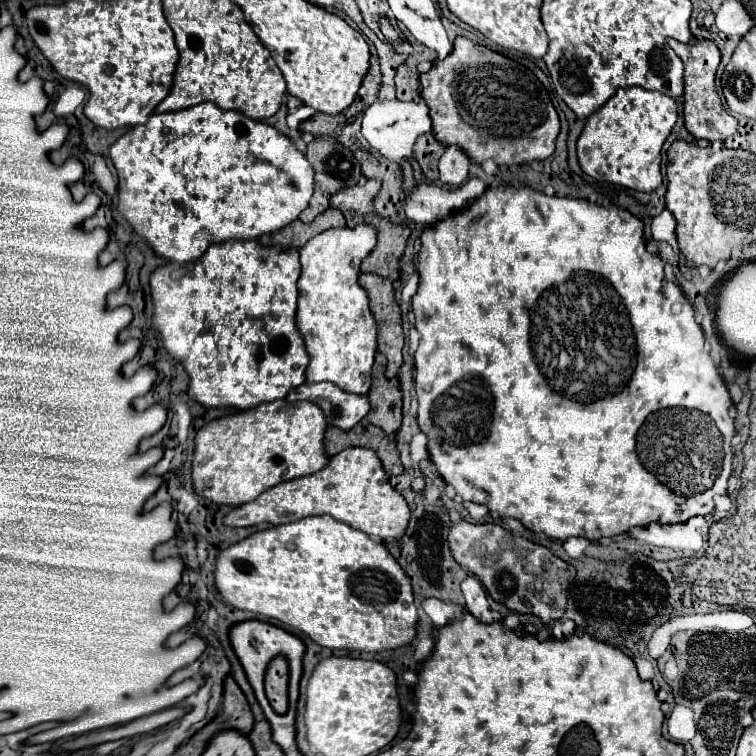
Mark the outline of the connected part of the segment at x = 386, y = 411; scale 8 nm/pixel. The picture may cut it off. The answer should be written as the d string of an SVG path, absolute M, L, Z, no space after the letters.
M376 353L374 367L372 367L374 381L368 391L372 409L366 415L366 419L372 425L378 425L384 433L394 435L402 423L402 393L400 389L390 387L388 379L384 377L384 363L386 363L386 357Z

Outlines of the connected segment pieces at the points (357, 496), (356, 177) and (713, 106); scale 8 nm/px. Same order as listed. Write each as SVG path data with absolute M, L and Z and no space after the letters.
M350 447L330 457L328 465L312 475L286 481L276 489L264 491L250 503L232 509L224 517L228 527L250 527L258 523L292 523L308 515L332 515L334 519L366 531L372 539L400 539L406 531L410 509L404 497L388 483L388 475L374 451L366 447Z
M316 137L314 141L310 141L306 147L306 159L314 167L314 197L310 199L310 205L300 213L302 223L310 223L316 215L320 215L324 209L330 207L330 197L334 193L338 193L344 187L356 185L362 177L356 157L350 153L350 149L346 149L338 141L334 141L334 147L332 147L332 137Z
M670 39L668 45L674 49L674 53L684 61L684 81L686 81L686 91L684 91L684 123L686 129L696 137L696 139L708 139L708 141L724 141L730 135L738 131L738 119L724 109L724 103L716 91L716 71L720 65L720 49L716 43L698 39L694 43L680 43Z

